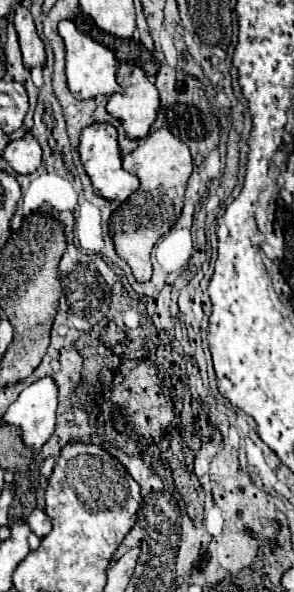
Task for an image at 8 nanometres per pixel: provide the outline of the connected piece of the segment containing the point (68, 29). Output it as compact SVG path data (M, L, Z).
M60 21L58 35L62 37L64 47L66 47L66 81L74 99L82 101L82 99L98 97L98 95L110 97L122 91L122 87L116 83L118 61L110 49L102 47L98 41L80 33L72 21Z

